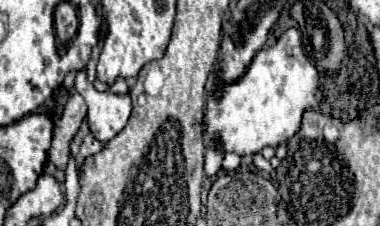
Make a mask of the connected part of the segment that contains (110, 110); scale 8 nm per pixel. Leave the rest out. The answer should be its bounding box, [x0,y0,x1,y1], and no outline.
[75,70,131,142]

